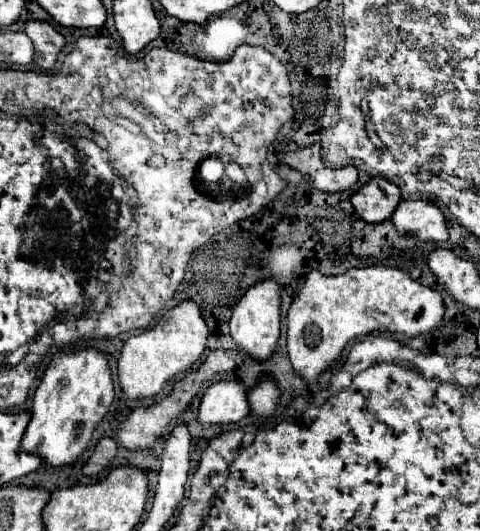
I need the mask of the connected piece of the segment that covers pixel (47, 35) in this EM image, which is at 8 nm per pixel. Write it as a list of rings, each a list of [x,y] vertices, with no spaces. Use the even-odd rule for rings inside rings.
[[[29,21],[25,25],[25,33],[35,47],[33,63],[41,69],[51,69],[57,61],[59,51],[65,45],[65,37],[59,31],[55,31],[47,21]]]

